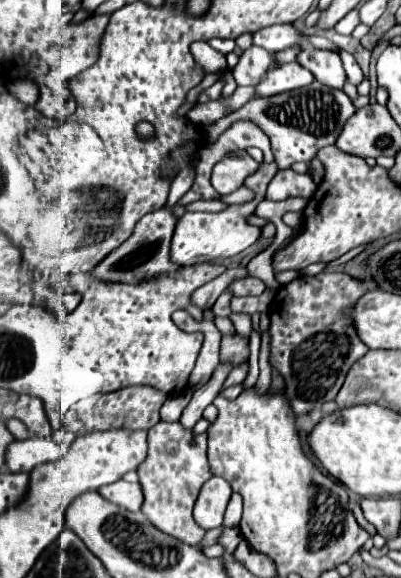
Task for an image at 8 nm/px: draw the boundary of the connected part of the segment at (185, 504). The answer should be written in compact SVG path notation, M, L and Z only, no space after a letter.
M157 423L149 429L149 453L147 459L139 465L141 487L145 493L143 513L149 521L163 529L163 533L173 535L189 545L197 545L205 529L193 521L195 499L207 479L213 477L211 465L207 461L207 435L193 435L191 431L179 427L179 423Z

